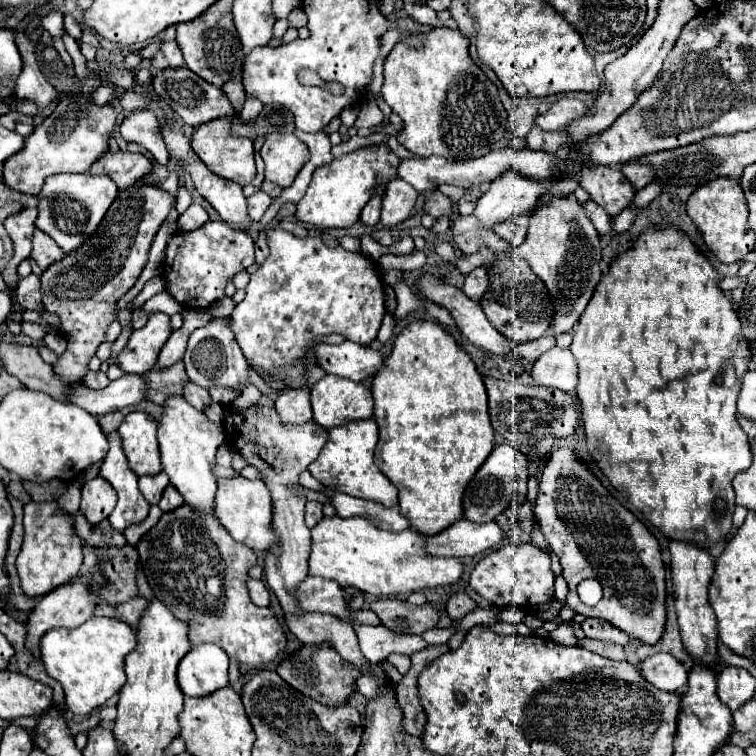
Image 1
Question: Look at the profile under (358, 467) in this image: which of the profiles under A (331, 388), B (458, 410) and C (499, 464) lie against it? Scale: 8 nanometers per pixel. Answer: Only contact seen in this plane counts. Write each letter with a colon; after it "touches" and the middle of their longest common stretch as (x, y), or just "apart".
A: touches (349, 422)
B: touches (378, 466)
C: apart

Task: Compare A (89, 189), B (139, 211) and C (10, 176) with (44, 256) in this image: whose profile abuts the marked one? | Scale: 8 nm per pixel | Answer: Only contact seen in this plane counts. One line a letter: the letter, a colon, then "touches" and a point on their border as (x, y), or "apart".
A: touches (51, 239)
B: touches (55, 262)
C: apart

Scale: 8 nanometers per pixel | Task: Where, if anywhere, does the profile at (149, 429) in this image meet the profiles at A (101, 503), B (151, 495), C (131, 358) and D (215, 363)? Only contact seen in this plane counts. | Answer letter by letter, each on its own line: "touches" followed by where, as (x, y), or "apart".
A: apart
B: touches (149, 474)
C: apart
D: apart

